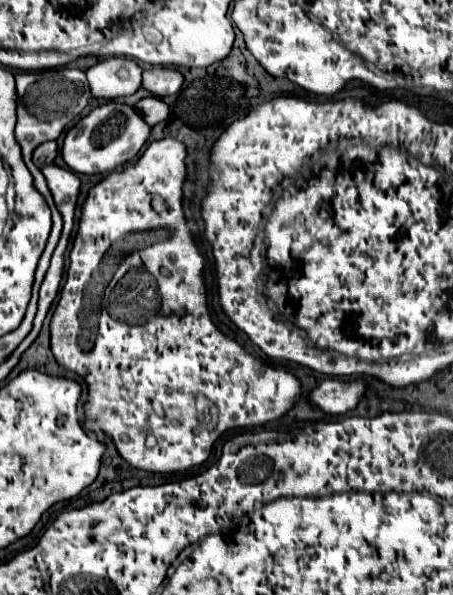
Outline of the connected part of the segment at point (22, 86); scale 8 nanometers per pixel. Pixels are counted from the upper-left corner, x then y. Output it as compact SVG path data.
M52 68L52 70L44 70L44 72L16 72L16 140L22 148L22 156L24 162L34 178L34 188L48 188L46 180L40 172L40 168L36 168L32 164L32 152L38 144L48 142L48 140L56 140L62 130L84 110L84 106L90 100L90 88L88 88L88 80L84 76L82 70L78 68Z

